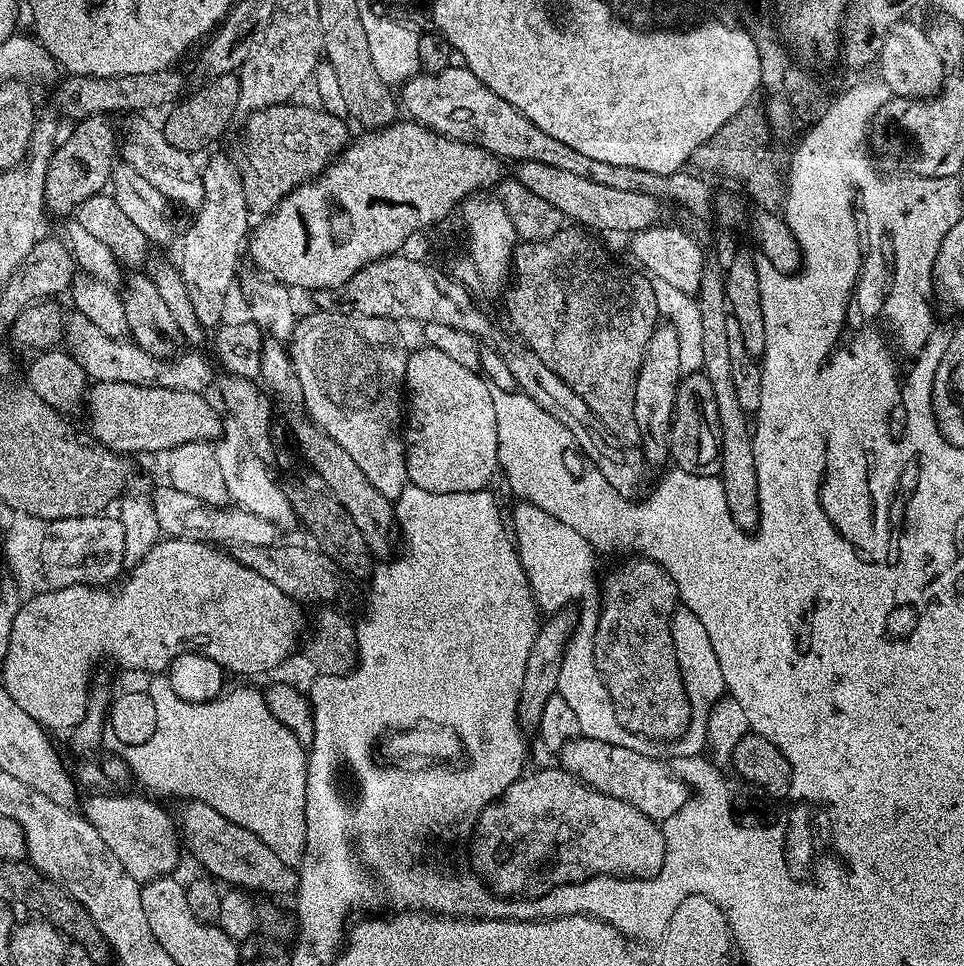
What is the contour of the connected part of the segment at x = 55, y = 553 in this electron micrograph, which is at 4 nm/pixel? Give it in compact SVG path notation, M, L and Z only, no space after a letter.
M110 515L51 521L46 539L46 580L51 587L65 588L75 584L108 586L120 571L125 571L124 529L119 519Z

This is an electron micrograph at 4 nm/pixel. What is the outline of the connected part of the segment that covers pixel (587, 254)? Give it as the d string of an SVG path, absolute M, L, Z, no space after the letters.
M568 226L558 234L554 234L548 240L530 240L521 243L517 247L516 253L512 256L512 275L502 299L504 299L504 308L508 311L509 322L516 327L517 334L521 336L517 337L527 347L531 348L532 353L543 362L549 372L556 372L558 378L562 378L562 382L566 386L570 386L570 390L574 394L578 394L578 398L582 398L582 402L586 402L586 406L604 423L604 427L613 436L618 436L621 440L628 442L636 436L636 423L634 422L634 386L638 378L638 370L642 366L646 342L650 342L650 334L658 323L654 290L652 289L651 281L646 279L644 272L638 276L624 276L624 272L620 272L620 268L616 268L616 264L612 264L613 253L609 249L604 249L595 239L599 240L591 231L579 226Z

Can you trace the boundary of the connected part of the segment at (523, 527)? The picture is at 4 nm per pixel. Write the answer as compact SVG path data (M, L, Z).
M523 502L517 505L512 520L510 516L510 530L537 607L545 613L554 614L586 594L595 595L598 590L598 580L594 578L598 554L592 544L540 507Z

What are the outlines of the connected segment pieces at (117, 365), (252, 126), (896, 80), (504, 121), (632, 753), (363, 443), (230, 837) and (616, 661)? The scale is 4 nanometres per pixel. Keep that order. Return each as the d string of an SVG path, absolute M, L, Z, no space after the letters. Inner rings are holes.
M75 310L67 313L63 335L68 336L67 351L96 382L130 382L134 386L186 390L201 394L207 393L207 388L212 384L212 368L200 350L188 350L192 352L185 351L174 360L163 360L150 354L145 348L139 348L134 342L102 334L102 330L98 330L98 326L90 322L90 318Z
M289 102L271 105L253 112L244 124L244 149L238 157L239 176L244 187L246 206L253 217L263 218L273 212L299 184L316 179L350 143L348 136L349 121L345 117L336 117L325 112L320 106L307 108L304 104Z
M903 20L894 24L884 37L881 50L876 61L876 68L880 70L880 76L884 82L883 87L891 91L893 97L899 99L933 99L942 89L946 79L946 69L940 56L927 38L927 31L912 22Z
M450 66L435 74L417 74L411 80L404 81L398 92L398 100L403 111L423 128L451 140L478 146L499 156L501 161L542 162L546 166L558 166L558 170L567 170L569 174L590 178L590 182L608 186L608 180L604 180L604 162L586 158L586 154L578 154L578 150L558 142L558 138L550 138L546 130L538 130L530 118L510 106L506 98L498 98L498 94L494 94L494 90L490 90L490 86L480 81L469 68Z
M579 735L560 748L558 764L565 772L577 776L594 790L642 810L642 814L654 821L663 822L686 806L690 789L675 776L667 763L663 764L648 755L647 751L626 750L626 746L610 746L608 742Z
M315 311L309 316L300 316L295 321L290 339L291 363L301 388L302 408L308 411L306 416L312 424L350 454L350 458L358 464L358 469L369 479L371 486L386 499L395 502L410 483L402 431L402 401L406 396L404 375L409 349L404 349L404 344L400 341L400 332L396 329L399 327L395 320L387 320L384 316L366 318Z
M189 800L181 808L184 809L178 815L178 831L183 847L187 855L189 852L208 871L205 873L209 877L236 890L247 890L252 894L263 892L268 898L272 894L285 893L288 888L296 890L297 869L285 871L282 858L278 858L278 854L274 854L262 838L230 822L230 818L222 818L218 810L197 800Z
M632 559L636 560L618 565L602 580L594 658L620 725L648 742L675 742L692 721L692 707L680 673L678 644L672 639L670 617L678 607L676 587L662 566L652 560Z

